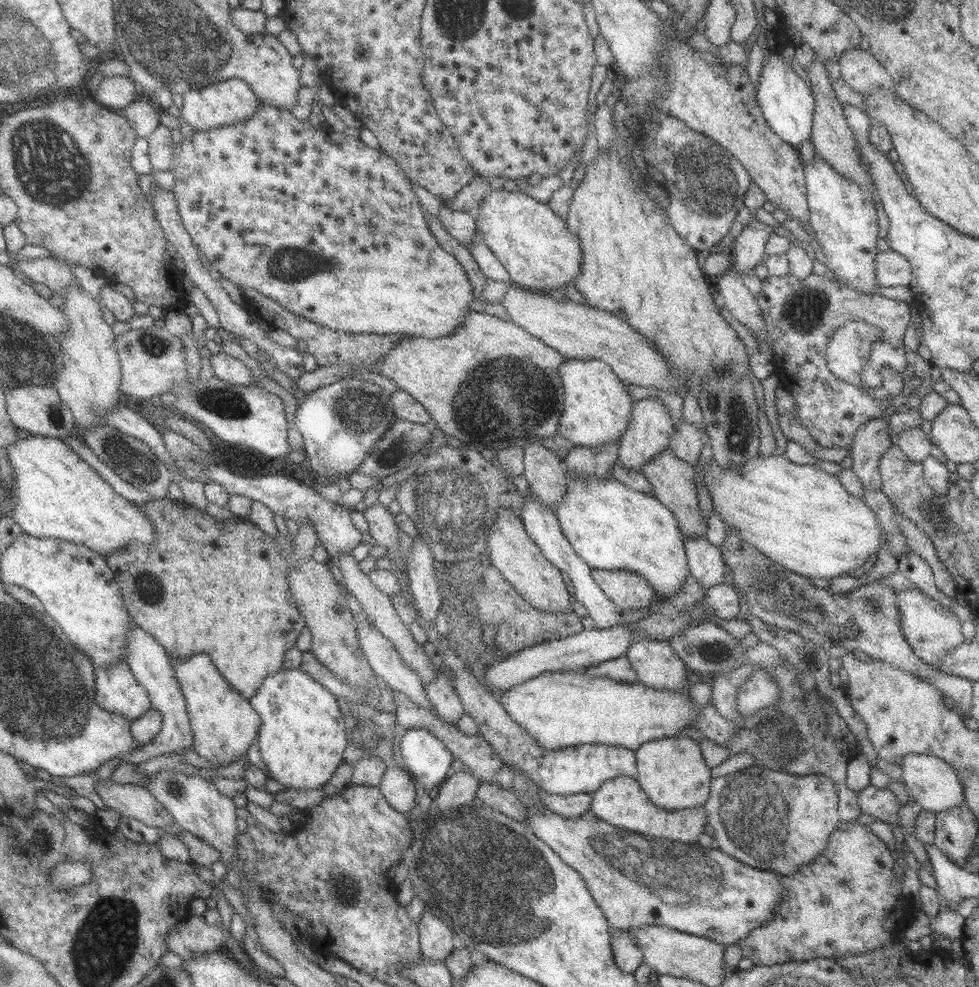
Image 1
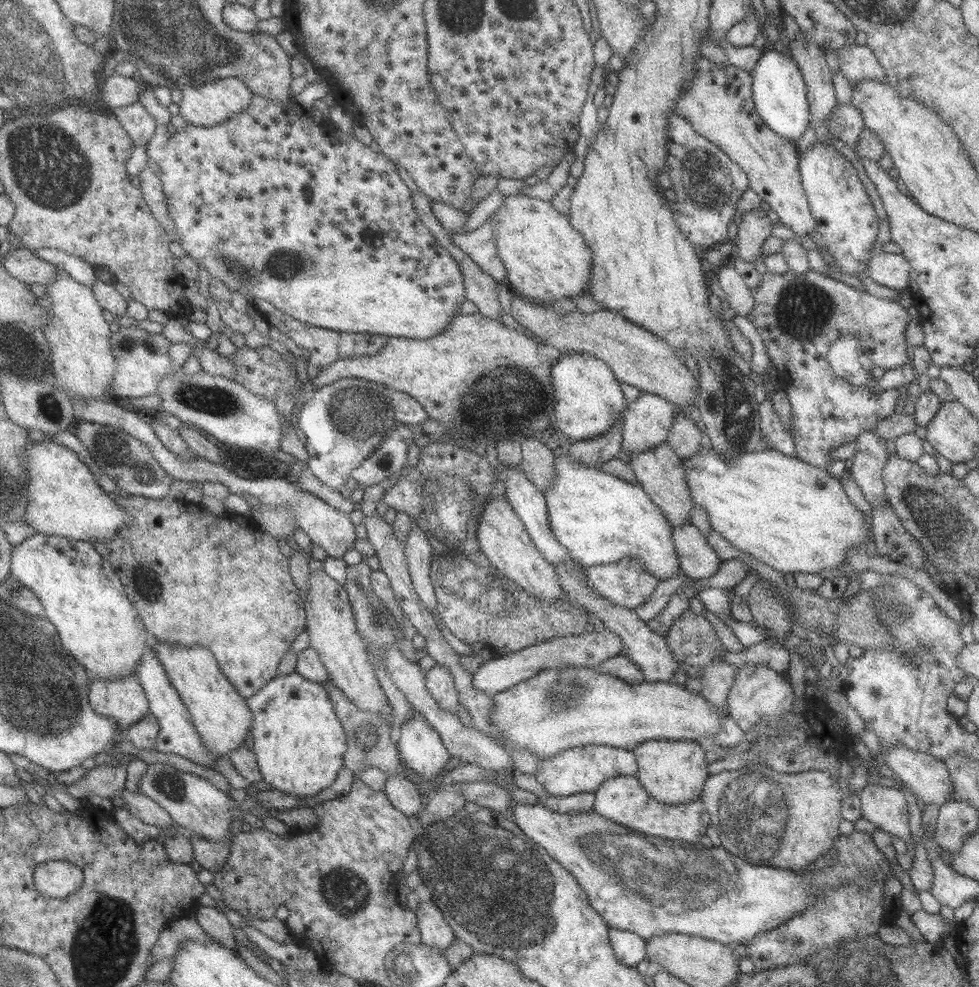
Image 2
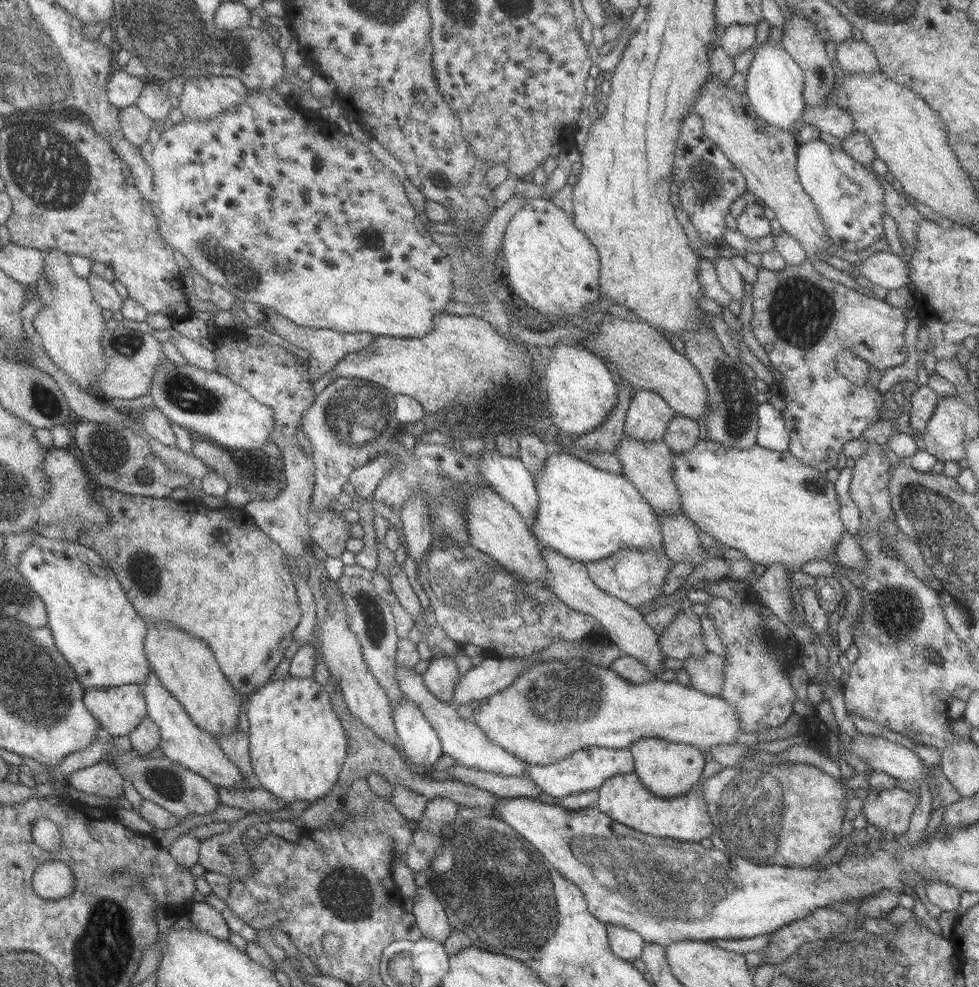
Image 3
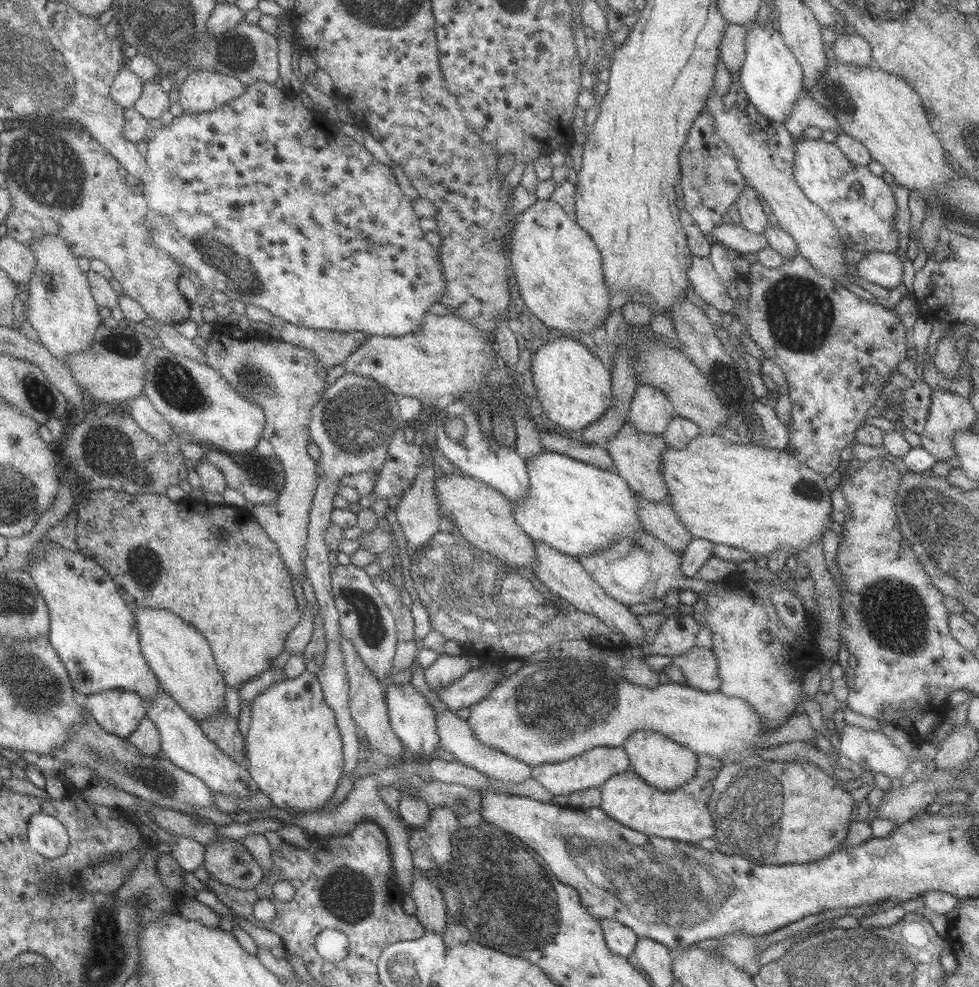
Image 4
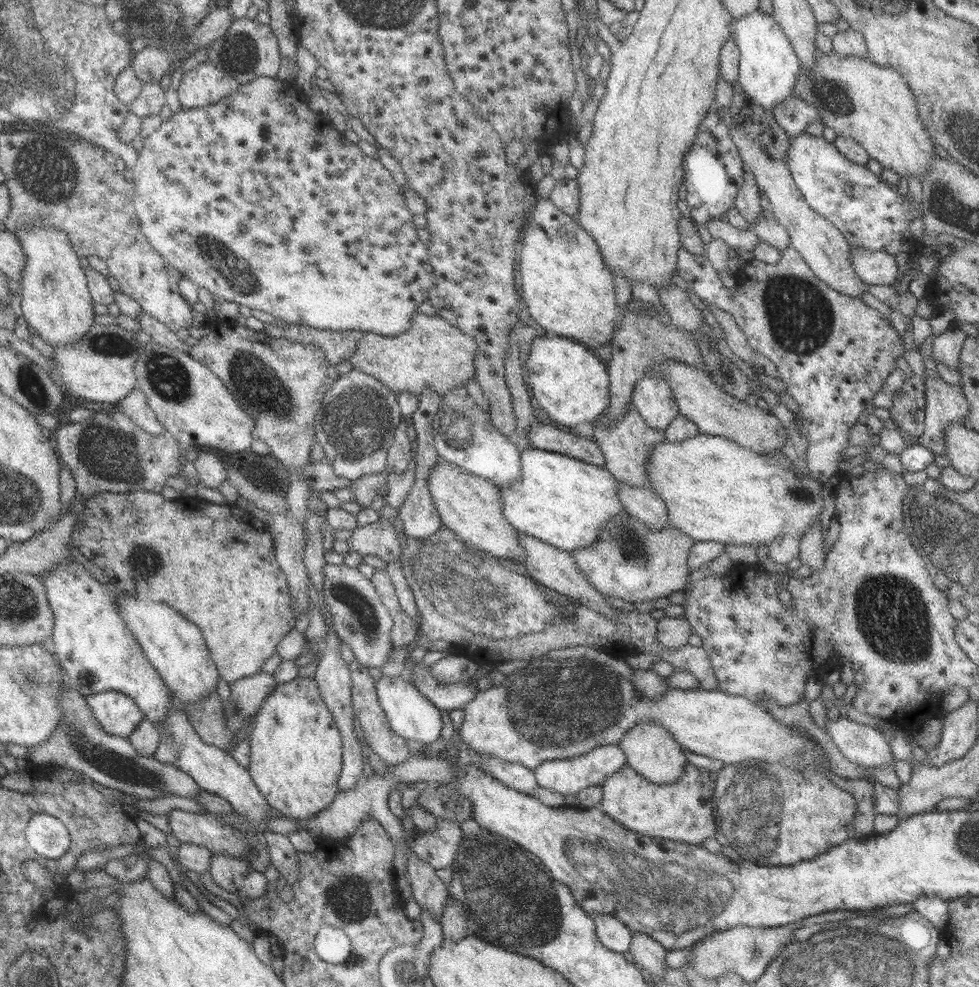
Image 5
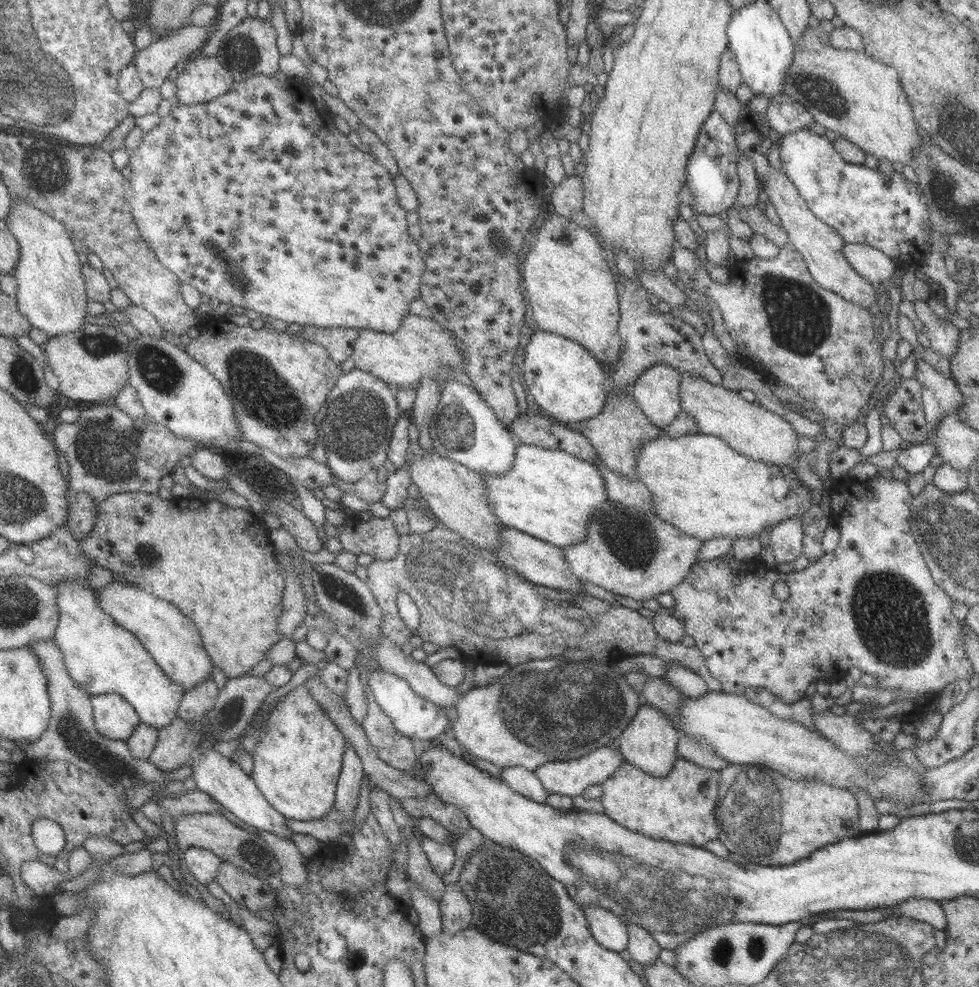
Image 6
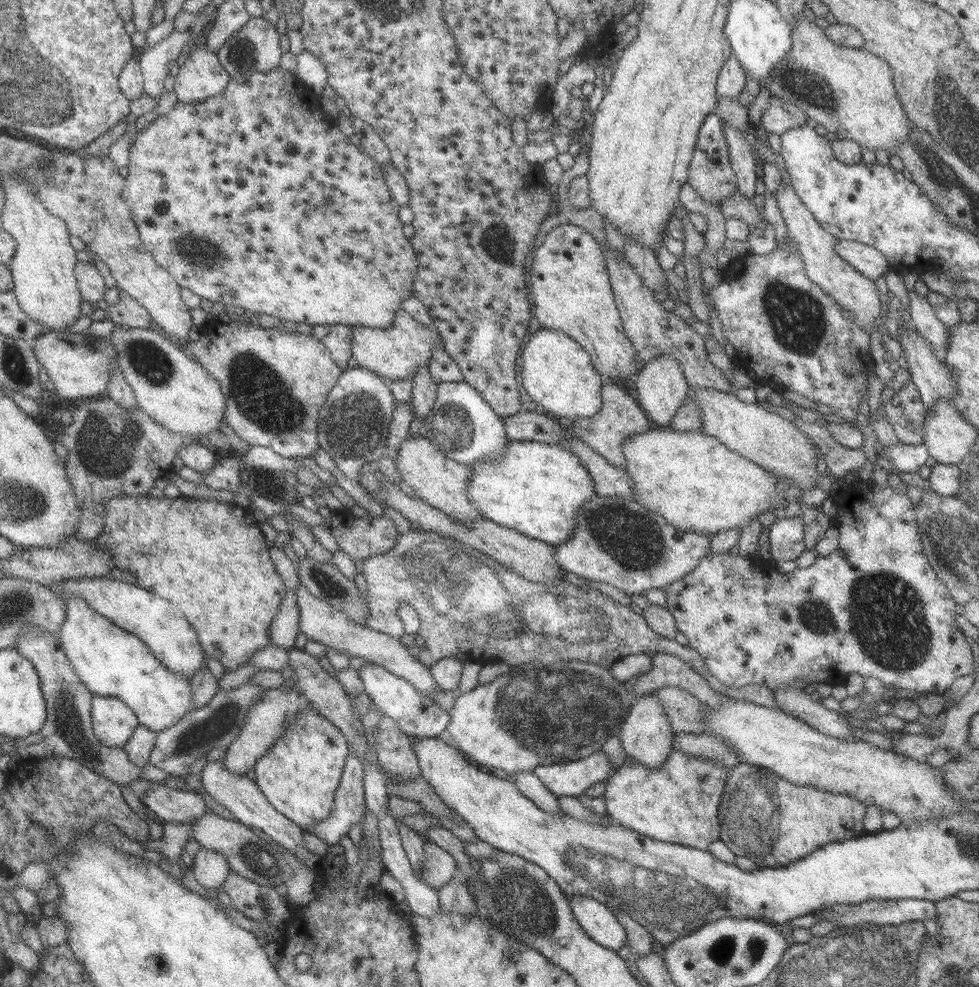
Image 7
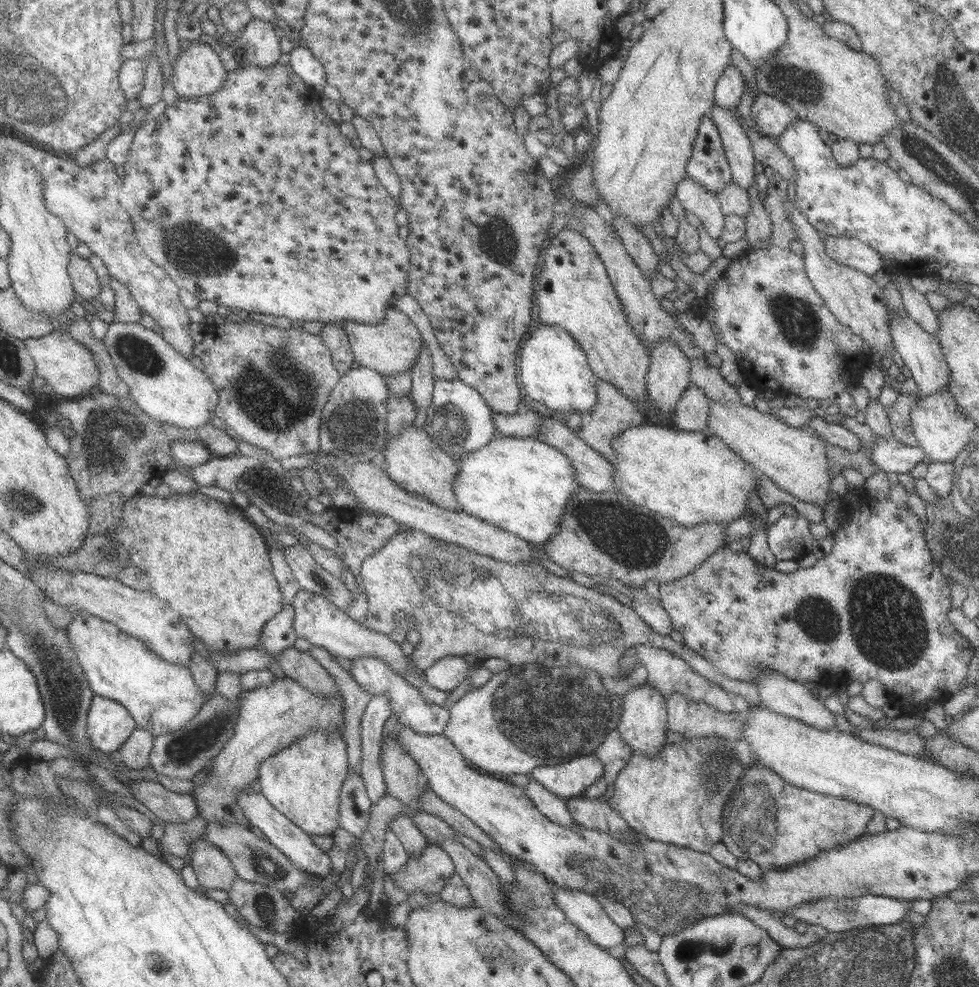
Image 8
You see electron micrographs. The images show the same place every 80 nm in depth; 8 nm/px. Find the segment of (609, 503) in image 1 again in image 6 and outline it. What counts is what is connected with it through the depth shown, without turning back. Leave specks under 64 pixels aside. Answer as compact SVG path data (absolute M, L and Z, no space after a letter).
M538 445L517 446L510 472L485 474L483 479L489 507L503 526L562 548L586 538L591 514L608 500L605 480L594 464Z

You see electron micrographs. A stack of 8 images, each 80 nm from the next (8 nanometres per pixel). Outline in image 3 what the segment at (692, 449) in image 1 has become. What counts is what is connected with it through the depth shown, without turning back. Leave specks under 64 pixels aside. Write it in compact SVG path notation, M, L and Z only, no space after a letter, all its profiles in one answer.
M676 416L669 423L662 440L675 453L689 451L697 442L700 433L698 421L686 416Z

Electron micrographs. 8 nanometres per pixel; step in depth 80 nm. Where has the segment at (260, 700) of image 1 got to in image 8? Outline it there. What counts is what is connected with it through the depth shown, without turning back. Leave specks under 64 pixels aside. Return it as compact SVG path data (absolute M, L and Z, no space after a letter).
M339 730L334 733L322 733L322 731L310 731L308 735L296 739L292 745L283 748L280 752L267 758L258 769L262 795L282 815L287 816L294 824L297 824L310 836L333 836L336 828L339 828L340 800L338 795L342 790L343 782L349 775L346 742Z

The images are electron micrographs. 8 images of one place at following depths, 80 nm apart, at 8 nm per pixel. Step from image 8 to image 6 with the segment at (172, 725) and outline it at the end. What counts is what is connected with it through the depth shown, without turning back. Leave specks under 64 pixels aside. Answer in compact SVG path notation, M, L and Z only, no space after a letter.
M87 579L63 580L57 588L60 620L52 642L62 651L66 670L82 692L92 695L118 694L138 714L141 723L154 729L169 727L178 717L178 707L185 690L174 684L152 659L152 655L129 630L116 624L99 605L95 589Z

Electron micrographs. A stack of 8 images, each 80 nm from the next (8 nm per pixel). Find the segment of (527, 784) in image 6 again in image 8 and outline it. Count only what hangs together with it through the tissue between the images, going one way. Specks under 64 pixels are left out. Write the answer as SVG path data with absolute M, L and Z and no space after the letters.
M532 780L528 783L528 788L524 789L527 797L532 800L537 810L548 820L554 821L554 824L560 824L564 828L575 828L577 822L568 812L566 801L546 790L537 780Z

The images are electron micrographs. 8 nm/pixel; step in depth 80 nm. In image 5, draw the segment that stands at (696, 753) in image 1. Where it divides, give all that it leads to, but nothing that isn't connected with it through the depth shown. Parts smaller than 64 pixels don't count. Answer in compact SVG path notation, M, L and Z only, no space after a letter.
M652 719L648 722L638 722L634 728L630 728L617 746L624 751L628 765L656 784L668 784L678 780L678 777L683 775L684 766L689 763L683 747L666 728L662 728Z

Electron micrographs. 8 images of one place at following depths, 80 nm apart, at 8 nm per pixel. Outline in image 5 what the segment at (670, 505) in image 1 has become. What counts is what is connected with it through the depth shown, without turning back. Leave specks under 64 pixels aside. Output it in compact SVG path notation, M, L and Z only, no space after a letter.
M628 404L627 411L615 422L613 427L599 427L596 421L593 422L592 439L601 448L605 460L605 469L614 478L633 487L650 487L647 480L646 464L651 450L665 440L665 431L653 429L639 413L639 410L632 404Z

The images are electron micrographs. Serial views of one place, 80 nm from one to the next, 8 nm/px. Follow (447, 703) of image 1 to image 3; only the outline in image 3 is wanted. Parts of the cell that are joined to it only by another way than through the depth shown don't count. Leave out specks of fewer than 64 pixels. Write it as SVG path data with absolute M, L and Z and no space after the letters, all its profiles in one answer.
M454 657L432 659L428 670L422 674L428 691L443 703L452 702L452 692L461 676L454 660Z

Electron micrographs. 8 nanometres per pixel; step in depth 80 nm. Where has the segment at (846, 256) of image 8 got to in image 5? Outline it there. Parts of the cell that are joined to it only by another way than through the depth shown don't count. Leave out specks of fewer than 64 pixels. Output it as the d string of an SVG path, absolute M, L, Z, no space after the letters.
M853 248L851 256L854 271L868 286L891 285L898 276L896 258L886 252Z

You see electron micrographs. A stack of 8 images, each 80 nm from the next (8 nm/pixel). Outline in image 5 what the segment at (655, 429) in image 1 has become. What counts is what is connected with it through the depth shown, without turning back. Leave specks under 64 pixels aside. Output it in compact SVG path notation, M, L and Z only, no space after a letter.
M648 371L635 384L631 402L653 428L665 431L680 415L670 383L654 371Z

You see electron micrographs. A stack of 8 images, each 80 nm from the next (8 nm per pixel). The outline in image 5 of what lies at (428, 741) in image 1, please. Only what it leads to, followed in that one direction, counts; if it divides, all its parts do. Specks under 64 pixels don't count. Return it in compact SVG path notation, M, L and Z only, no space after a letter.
M382 676L376 681L376 693L378 693L378 701L380 701L382 711L386 713L390 727L407 743L409 741L419 742L423 746L422 750L428 752L430 744L442 738L441 732L444 726L442 712L429 699L426 699L405 676L398 678Z

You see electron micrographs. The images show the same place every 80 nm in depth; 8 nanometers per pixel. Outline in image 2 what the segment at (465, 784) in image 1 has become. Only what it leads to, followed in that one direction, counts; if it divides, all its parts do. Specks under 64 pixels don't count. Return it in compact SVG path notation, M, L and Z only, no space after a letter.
M450 781L445 788L429 796L429 802L425 804L424 811L418 815L420 824L423 826L420 831L424 831L424 828L431 826L434 822L440 822L456 815L463 809L468 801L462 797L462 792L459 792L457 788L460 783Z

